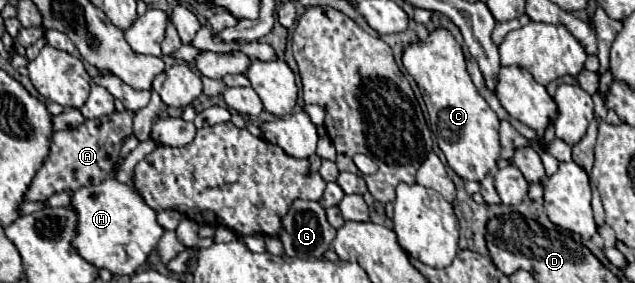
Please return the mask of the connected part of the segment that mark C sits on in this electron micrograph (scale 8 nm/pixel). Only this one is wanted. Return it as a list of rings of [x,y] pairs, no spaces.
[[[437,27],[427,39],[405,45],[403,65],[419,85],[429,113],[431,131],[439,149],[447,157],[449,167],[461,179],[471,181],[481,181],[487,173],[495,171],[499,159],[499,117],[475,89],[471,75],[467,73],[465,55],[453,33],[445,27]]]

